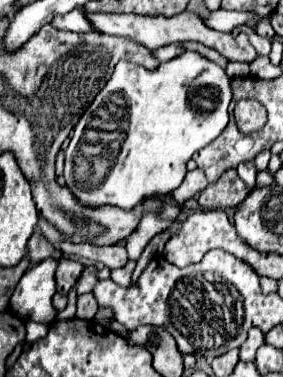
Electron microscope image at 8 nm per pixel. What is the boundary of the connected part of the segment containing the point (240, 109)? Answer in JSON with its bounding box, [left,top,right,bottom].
[233,100,267,135]

